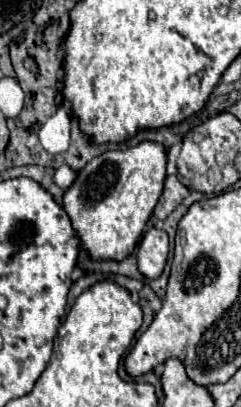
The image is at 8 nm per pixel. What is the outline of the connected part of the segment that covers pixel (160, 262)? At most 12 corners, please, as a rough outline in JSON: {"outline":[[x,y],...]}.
{"outline":[[147,230],[135,252],[139,272],[159,278],[167,262],[165,230]]}

